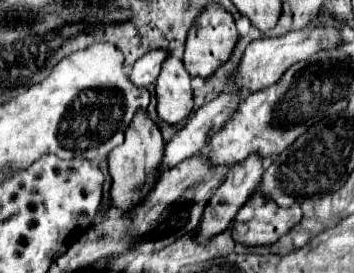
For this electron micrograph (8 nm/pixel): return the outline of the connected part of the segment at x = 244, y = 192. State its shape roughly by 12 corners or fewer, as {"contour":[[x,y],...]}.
{"contour":[[263,161],[233,165],[205,205],[199,241],[231,225],[259,187]]}

